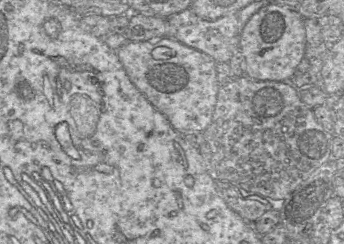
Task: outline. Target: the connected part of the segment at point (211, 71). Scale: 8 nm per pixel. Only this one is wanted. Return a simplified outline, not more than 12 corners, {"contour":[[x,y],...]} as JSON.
{"contour":[[164,36],[116,51],[181,135],[211,123],[220,84],[206,53]]}

